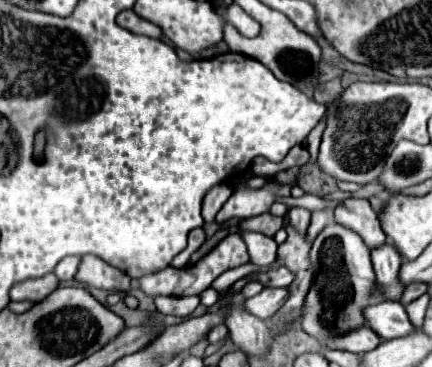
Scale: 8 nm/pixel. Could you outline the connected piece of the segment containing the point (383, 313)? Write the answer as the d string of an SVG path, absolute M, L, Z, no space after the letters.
M390 301L372 303L368 305L368 311L364 311L364 319L368 319L368 327L376 331L382 339L396 339L416 331L402 303L390 303Z

